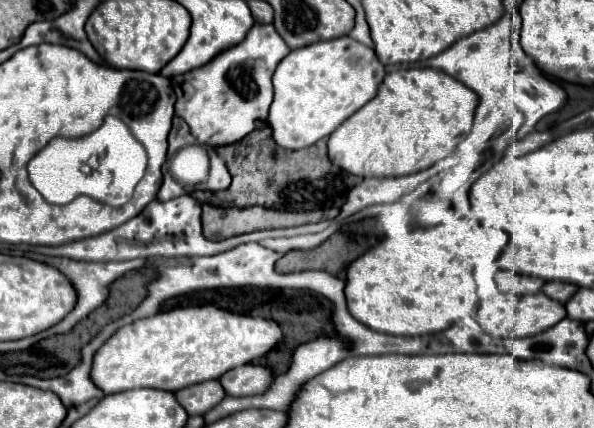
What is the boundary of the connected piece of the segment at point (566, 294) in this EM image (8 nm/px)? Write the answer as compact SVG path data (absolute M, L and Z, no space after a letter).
M545 282L541 292L549 294L549 298L565 304L577 292L577 286L575 284L567 284L567 282Z

